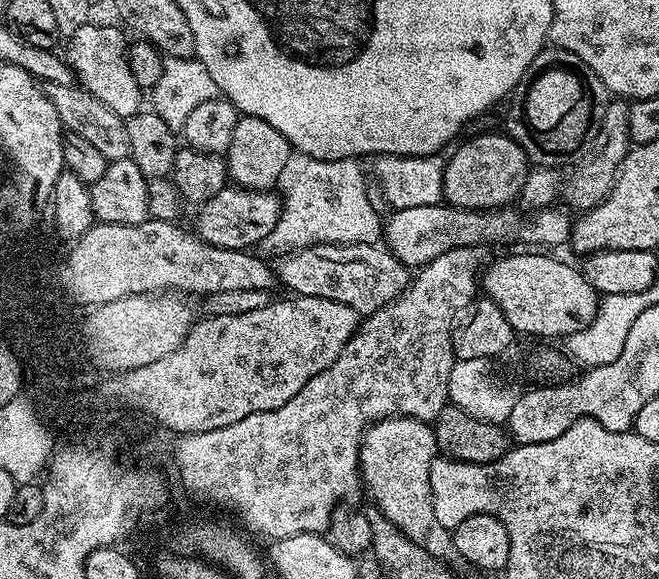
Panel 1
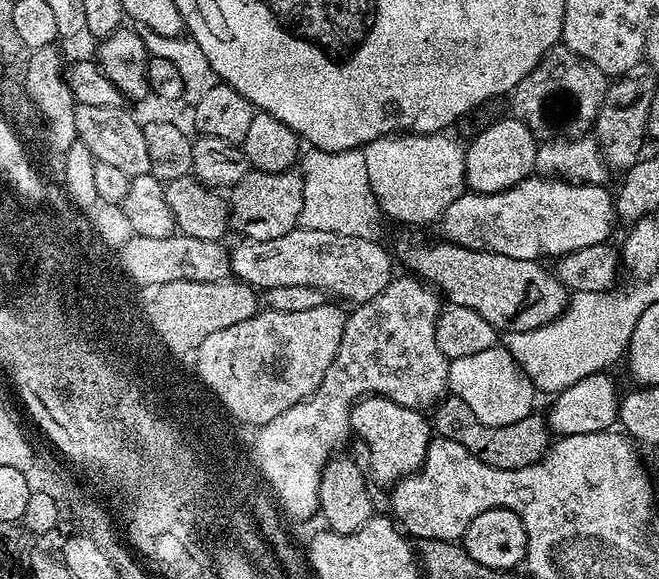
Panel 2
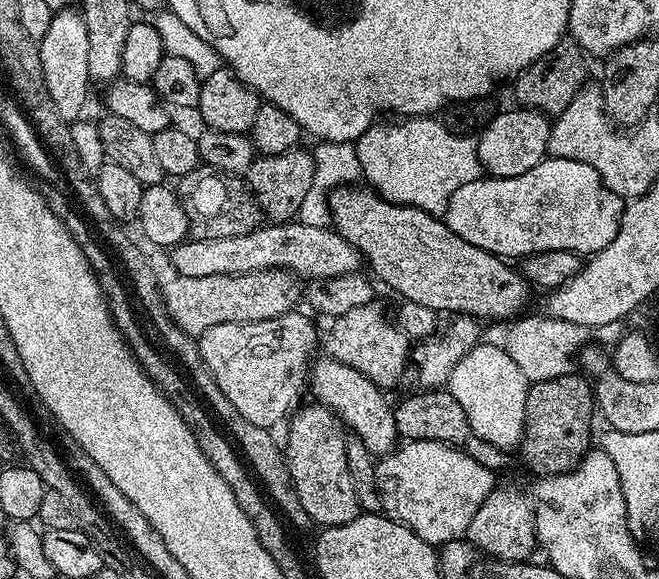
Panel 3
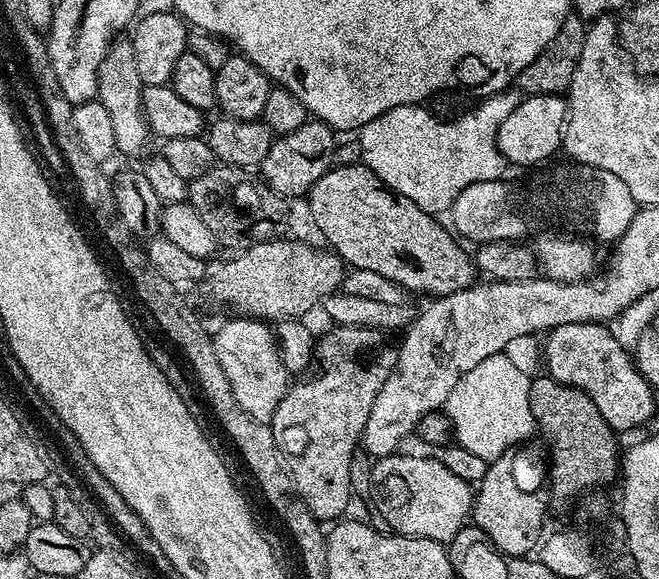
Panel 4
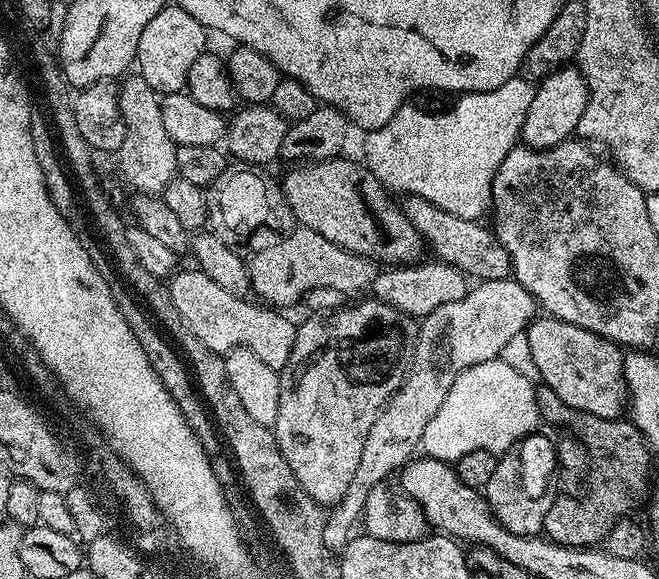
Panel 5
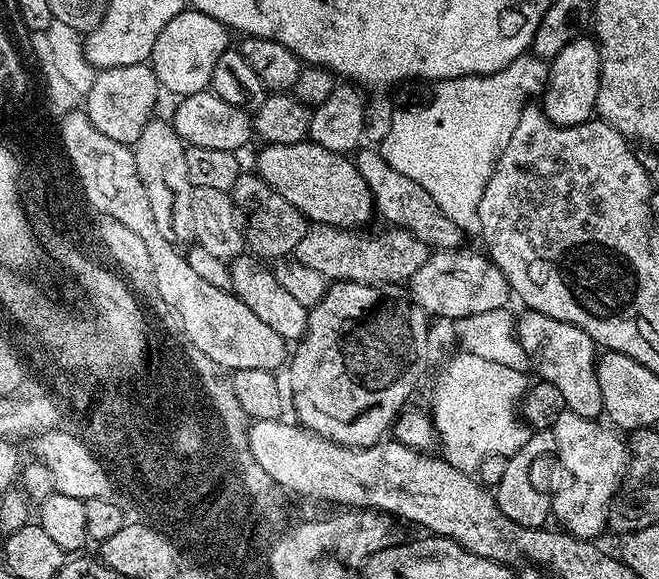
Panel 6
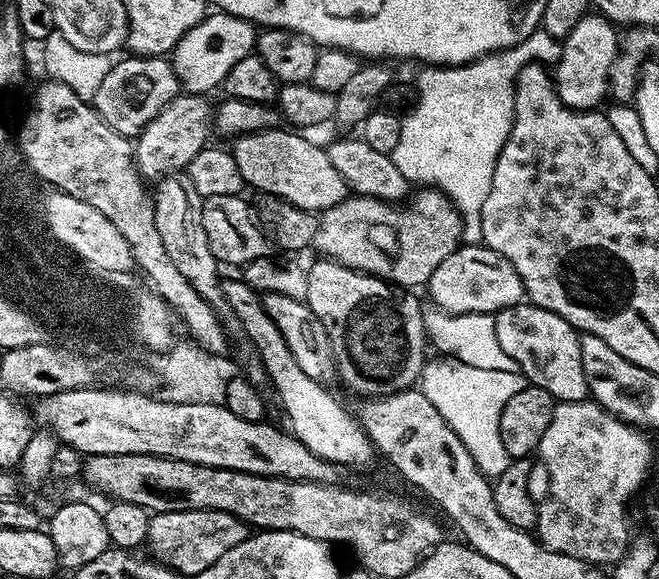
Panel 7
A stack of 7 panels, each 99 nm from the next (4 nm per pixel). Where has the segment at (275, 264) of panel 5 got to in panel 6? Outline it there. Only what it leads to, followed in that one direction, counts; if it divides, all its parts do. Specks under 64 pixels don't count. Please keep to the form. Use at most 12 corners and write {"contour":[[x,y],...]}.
{"contour":[[312,224],[295,259],[330,282],[400,286],[429,258],[404,228]]}

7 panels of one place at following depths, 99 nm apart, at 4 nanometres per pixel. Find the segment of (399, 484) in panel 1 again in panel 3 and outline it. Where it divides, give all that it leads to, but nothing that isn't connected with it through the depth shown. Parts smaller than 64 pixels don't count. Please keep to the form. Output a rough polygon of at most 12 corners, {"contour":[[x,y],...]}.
{"contour":[[324,354],[310,392],[376,455],[397,447],[394,408],[369,376]]}

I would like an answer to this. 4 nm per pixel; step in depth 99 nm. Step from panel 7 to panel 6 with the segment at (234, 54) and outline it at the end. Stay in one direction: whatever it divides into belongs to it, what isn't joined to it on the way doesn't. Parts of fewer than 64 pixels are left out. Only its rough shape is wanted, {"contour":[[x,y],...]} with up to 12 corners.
{"contour":[[210,14],[170,18],[150,61],[176,98],[205,91],[230,29]]}

